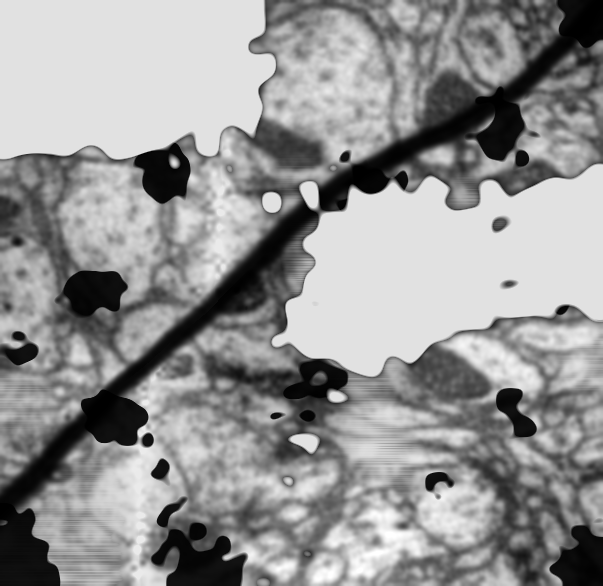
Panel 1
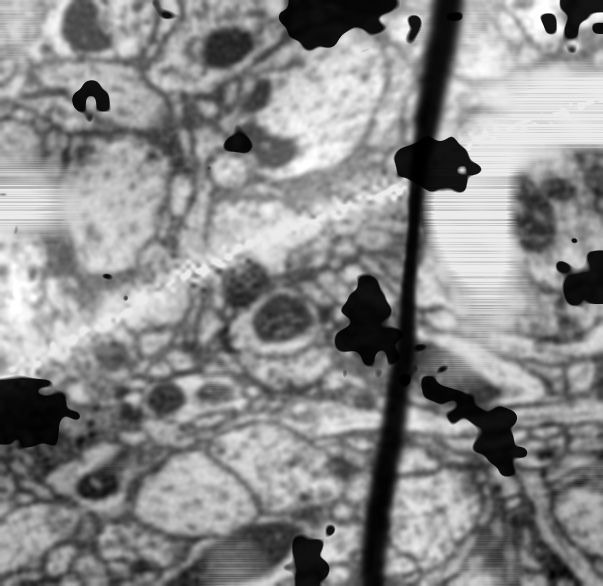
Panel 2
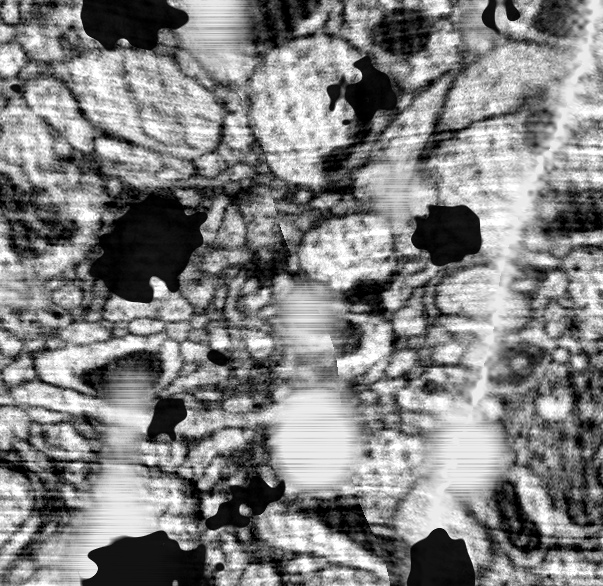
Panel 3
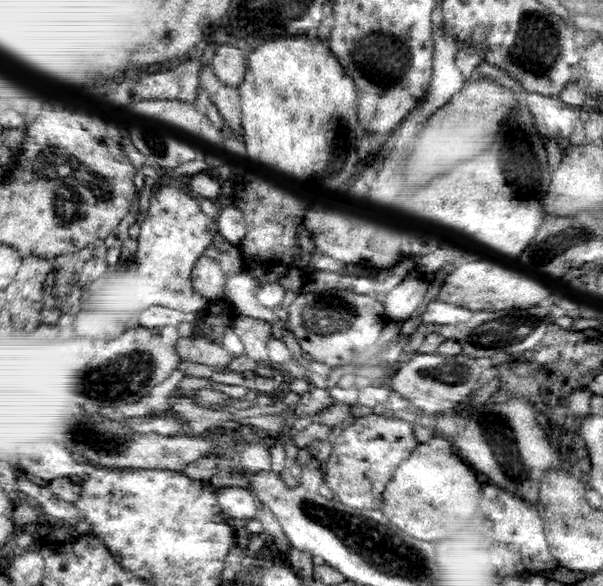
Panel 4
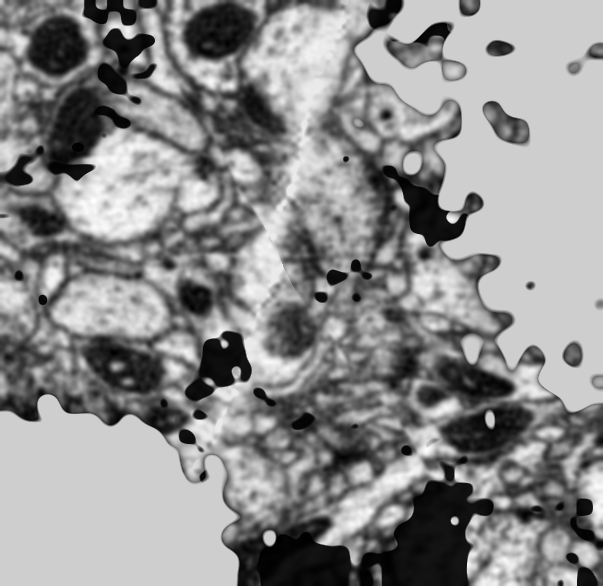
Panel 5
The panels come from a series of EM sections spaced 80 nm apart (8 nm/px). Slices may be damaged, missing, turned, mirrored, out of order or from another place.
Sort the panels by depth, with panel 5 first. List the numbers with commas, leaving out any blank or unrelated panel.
5, 4, 3, 2, 1

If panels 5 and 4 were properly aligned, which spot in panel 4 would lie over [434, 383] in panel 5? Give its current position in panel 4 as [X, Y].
[144, 389]

